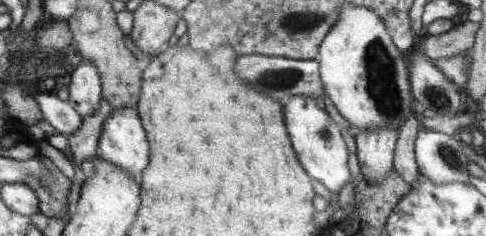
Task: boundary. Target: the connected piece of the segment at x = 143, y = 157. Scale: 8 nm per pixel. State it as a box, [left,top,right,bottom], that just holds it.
[99,108,150,183]

